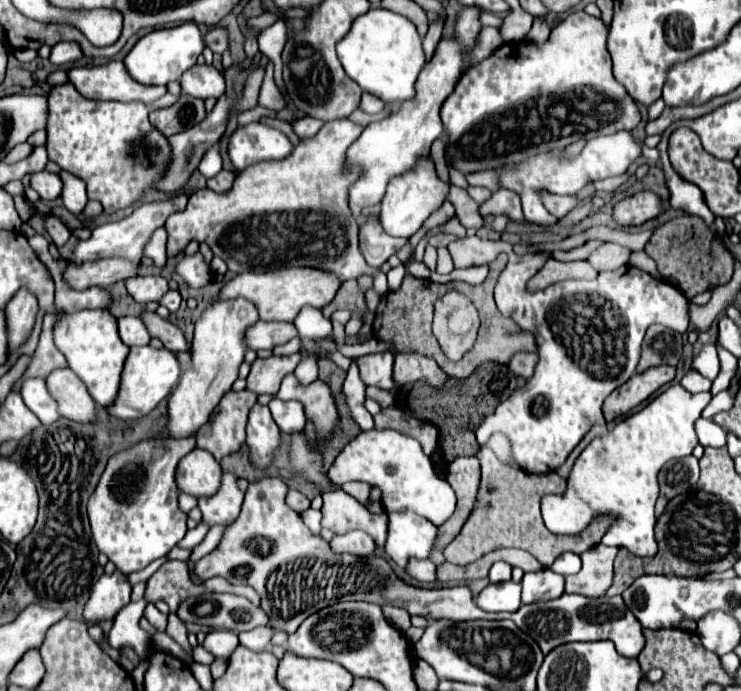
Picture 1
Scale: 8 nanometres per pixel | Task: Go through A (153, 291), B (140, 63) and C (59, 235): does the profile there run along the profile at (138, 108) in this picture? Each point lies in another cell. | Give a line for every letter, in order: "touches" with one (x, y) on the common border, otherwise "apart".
A: apart
B: apart
C: apart

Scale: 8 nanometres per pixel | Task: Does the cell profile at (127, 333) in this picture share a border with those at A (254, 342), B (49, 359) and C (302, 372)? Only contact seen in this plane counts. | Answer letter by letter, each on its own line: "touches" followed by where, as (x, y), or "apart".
A: apart
B: apart
C: apart

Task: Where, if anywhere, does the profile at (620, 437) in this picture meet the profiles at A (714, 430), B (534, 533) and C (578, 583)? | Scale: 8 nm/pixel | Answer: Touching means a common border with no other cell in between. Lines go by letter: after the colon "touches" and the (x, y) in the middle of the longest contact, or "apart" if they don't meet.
A: touches (694, 429)
B: touches (570, 534)
C: touches (609, 545)

